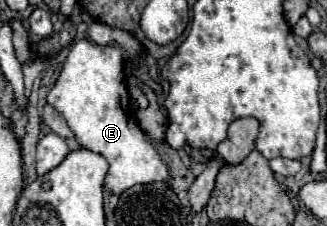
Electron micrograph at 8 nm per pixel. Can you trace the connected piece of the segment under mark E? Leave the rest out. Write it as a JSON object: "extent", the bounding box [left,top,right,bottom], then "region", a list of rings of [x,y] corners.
{"extent":[48,39,168,193],"region":[[[88,39],[76,41],[62,65],[60,77],[48,93],[48,105],[58,109],[74,131],[78,143],[102,157],[110,169],[104,185],[112,193],[122,193],[140,183],[168,183],[168,165],[162,161],[148,135],[140,129],[136,113],[130,105],[126,77],[122,69],[122,53],[118,47],[96,45]]]}

